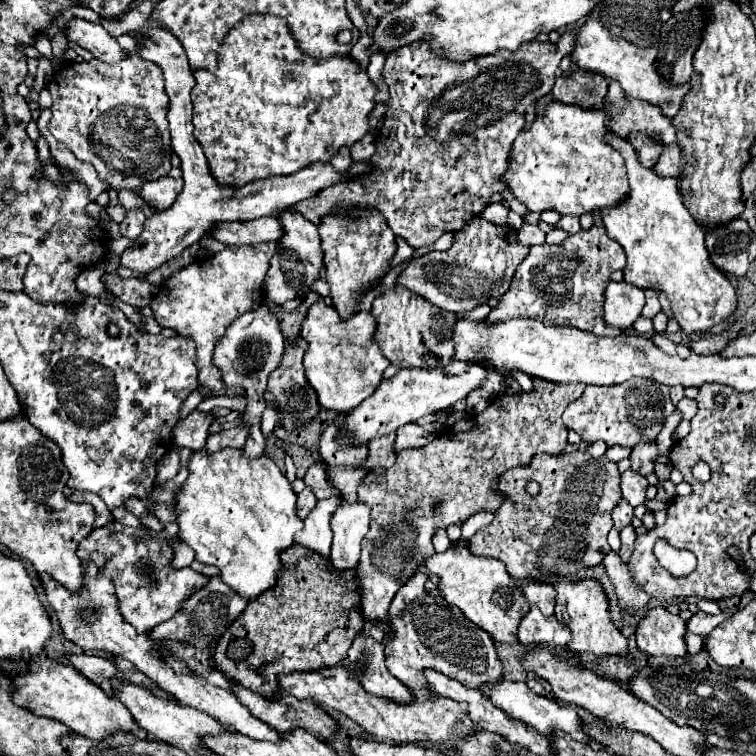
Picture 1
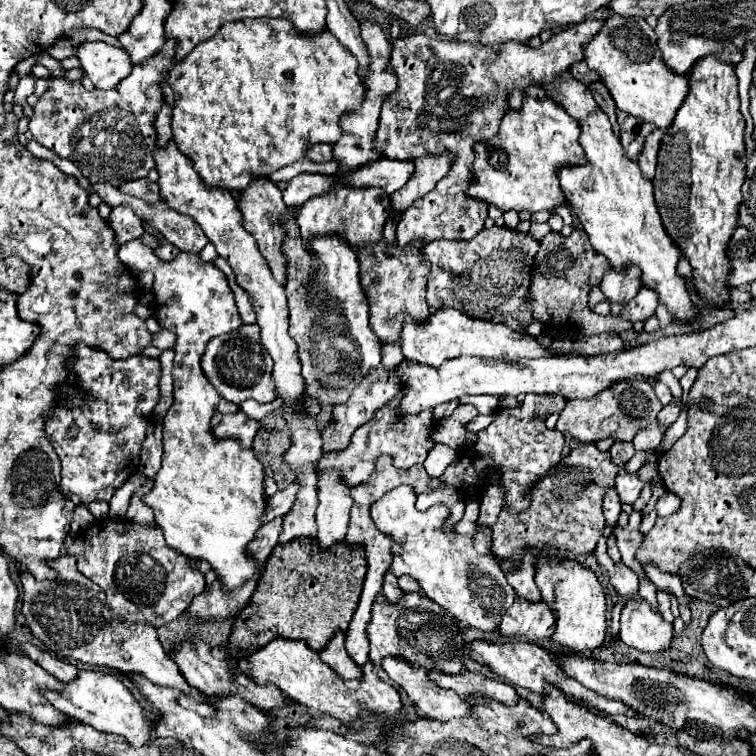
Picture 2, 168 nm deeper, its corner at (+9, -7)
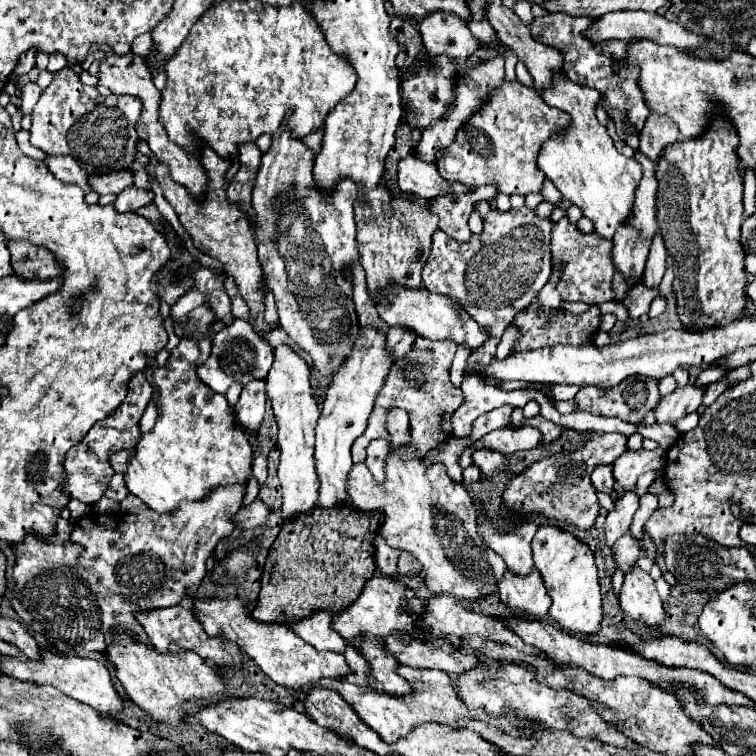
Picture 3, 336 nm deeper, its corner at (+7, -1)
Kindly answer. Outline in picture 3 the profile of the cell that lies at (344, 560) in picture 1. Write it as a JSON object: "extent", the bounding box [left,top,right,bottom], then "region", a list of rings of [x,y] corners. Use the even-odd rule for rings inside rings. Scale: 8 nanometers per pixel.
{"extent":[315,326,391,508],"region":[[[365,326],[359,332],[359,340],[355,342],[353,354],[345,360],[329,384],[321,418],[317,422],[317,442],[315,442],[315,468],[319,474],[319,508],[333,508],[345,504],[349,498],[349,472],[351,472],[351,444],[357,436],[365,432],[367,420],[373,412],[373,404],[377,394],[381,392],[385,378],[391,368],[389,352],[385,350],[385,334]]]}

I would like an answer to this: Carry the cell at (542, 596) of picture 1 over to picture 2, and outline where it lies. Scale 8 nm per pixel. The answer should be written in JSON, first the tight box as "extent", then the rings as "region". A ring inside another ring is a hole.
{"extent":[507,552,541,602],"region":[[[527,552],[519,558],[517,562],[517,568],[515,570],[509,570],[507,574],[507,582],[515,588],[517,596],[529,600],[529,602],[539,602],[541,600],[541,592],[539,588],[535,586],[535,580],[533,580],[533,574],[535,574],[535,568],[533,568],[533,554]]]}

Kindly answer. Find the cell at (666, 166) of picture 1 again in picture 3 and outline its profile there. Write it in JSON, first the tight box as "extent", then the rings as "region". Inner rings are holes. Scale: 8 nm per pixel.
{"extent":[639,114,679,162],"region":[[[651,114],[641,130],[639,152],[655,162],[661,156],[663,148],[673,144],[675,140],[679,140],[677,126],[673,126],[669,118],[657,118],[657,114]]]}

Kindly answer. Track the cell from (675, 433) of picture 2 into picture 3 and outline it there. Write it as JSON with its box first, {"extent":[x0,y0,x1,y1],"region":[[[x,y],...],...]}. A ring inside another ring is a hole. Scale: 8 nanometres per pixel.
{"extent":[694,368,728,386],"region":[[[712,368],[704,370],[696,379],[694,386],[708,385],[721,379],[727,372],[728,368]]]}

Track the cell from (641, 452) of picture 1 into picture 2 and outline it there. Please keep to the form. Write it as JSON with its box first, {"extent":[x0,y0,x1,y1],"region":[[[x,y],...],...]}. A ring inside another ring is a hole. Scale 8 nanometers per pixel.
{"extent":[633,422,667,460],"region":[[[651,422],[647,428],[643,428],[643,430],[633,438],[635,448],[637,448],[637,450],[645,450],[645,452],[649,454],[649,460],[657,460],[659,454],[657,454],[655,448],[659,448],[659,444],[661,444],[661,440],[663,440],[663,436],[665,436],[665,430],[667,430],[667,428],[659,426],[657,422]]]}

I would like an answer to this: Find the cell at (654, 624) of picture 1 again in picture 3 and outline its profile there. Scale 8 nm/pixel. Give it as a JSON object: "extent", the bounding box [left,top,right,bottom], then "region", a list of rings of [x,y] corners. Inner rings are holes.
{"extent":[619,566,669,628],"region":[[[635,566],[635,570],[631,570],[629,574],[625,574],[619,602],[625,614],[629,614],[637,622],[643,622],[649,628],[665,624],[669,616],[665,612],[663,600],[657,594],[653,578],[641,572],[639,566]]]}

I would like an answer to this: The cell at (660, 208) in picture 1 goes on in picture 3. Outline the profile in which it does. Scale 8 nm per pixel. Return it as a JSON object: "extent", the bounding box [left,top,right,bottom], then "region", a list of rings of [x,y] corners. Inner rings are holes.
{"extent":[537,76,643,240],"region":[[[567,76],[549,90],[549,94],[541,94],[547,104],[565,110],[571,116],[571,126],[567,134],[559,134],[549,138],[545,146],[541,146],[541,154],[537,158],[539,168],[545,176],[557,186],[565,200],[579,206],[583,216],[587,216],[595,224],[595,232],[611,240],[615,230],[623,226],[633,214],[635,190],[643,176],[641,164],[635,158],[627,158],[617,152],[613,138],[607,134],[607,128],[599,124],[595,116],[597,102],[601,92],[595,88],[587,88],[571,82]]]}

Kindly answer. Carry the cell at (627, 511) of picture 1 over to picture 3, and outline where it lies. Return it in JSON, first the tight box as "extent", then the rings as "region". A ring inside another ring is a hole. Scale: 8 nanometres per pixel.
{"extent":[591,466,615,494],"region":[[[599,466],[597,470],[593,470],[591,480],[593,480],[593,486],[595,486],[599,492],[605,492],[605,494],[611,494],[611,492],[613,492],[615,478],[613,478],[611,466]]]}

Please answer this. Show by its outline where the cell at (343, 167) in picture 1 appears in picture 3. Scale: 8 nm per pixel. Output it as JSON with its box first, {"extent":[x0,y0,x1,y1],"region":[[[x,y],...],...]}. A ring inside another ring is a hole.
{"extent":[303,132,323,154],"region":[[[313,132],[313,134],[305,136],[303,138],[303,144],[307,148],[311,148],[315,154],[319,154],[321,152],[321,144],[323,144],[323,132]]]}

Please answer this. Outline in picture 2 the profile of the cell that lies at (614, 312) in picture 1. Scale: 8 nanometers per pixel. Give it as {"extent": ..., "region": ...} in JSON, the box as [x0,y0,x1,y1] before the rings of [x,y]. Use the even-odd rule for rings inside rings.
{"extent":[601,268,641,304],"region":[[[613,268],[603,276],[601,292],[609,302],[627,304],[641,288],[639,284],[639,268],[627,268],[627,272],[615,272]]]}

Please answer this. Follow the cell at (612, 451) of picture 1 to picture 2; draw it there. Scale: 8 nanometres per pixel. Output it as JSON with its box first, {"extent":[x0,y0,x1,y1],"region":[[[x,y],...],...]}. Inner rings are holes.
{"extent":[609,442,635,466],"region":[[[617,442],[609,452],[611,452],[613,462],[615,462],[617,466],[623,466],[625,462],[629,462],[629,460],[631,460],[631,456],[635,454],[635,448],[633,448],[633,444],[631,444],[631,442],[627,442],[627,444]]]}

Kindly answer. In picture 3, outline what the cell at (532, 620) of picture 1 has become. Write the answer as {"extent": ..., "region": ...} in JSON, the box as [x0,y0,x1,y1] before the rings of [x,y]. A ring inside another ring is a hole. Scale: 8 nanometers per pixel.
{"extent":[499,570,551,618],"region":[[[537,570],[533,576],[527,578],[519,578],[517,574],[507,572],[505,578],[499,582],[499,596],[505,606],[523,610],[535,618],[545,618],[551,606],[549,594]]]}

